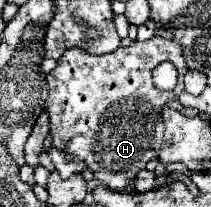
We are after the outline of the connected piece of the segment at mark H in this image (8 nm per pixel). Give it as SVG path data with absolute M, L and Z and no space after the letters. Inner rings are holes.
M151 37L145 43L133 41L129 47L119 47L109 55L85 55L79 47L65 51L57 67L47 75L49 97L45 111L49 115L51 145L85 161L101 185L113 191L127 189L137 171L145 169L151 159L157 159L163 139L161 109L167 101L181 95L185 73L181 45L173 39ZM163 61L171 61L179 73L177 87L169 93L157 89L151 77L151 71Z

